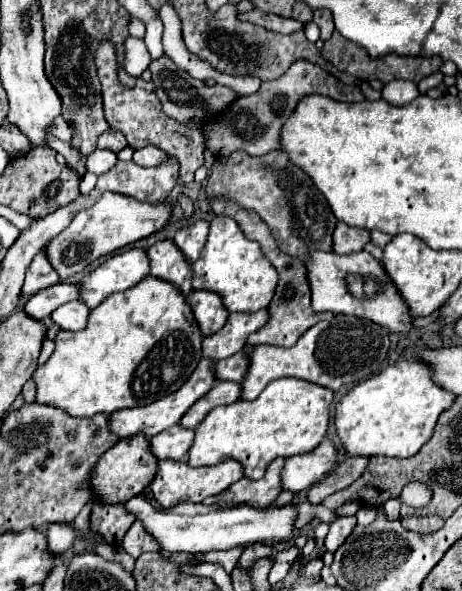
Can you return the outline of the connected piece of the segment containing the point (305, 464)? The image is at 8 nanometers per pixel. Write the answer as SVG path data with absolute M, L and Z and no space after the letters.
M325 438L315 450L287 458L281 476L283 488L297 494L321 482L335 466L337 466L337 448L329 438Z

